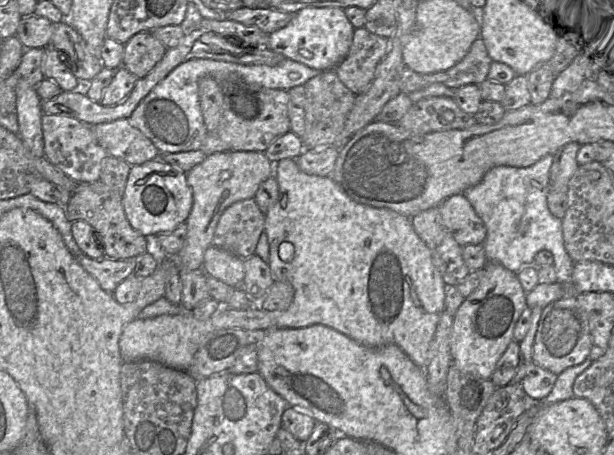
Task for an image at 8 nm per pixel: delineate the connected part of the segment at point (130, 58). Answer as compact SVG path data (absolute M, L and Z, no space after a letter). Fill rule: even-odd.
M152 32L133 35L124 47L123 66L138 79L148 75L167 51L167 47Z

